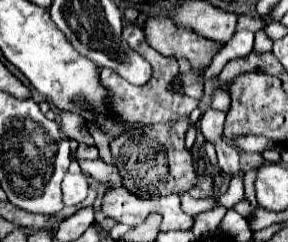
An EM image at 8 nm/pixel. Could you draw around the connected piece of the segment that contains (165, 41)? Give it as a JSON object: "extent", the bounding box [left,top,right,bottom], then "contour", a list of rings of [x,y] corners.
{"extent":[144,17,222,73],"contour":[[[154,17],[144,25],[144,33],[148,43],[160,51],[166,57],[174,59],[188,59],[192,65],[192,71],[200,73],[206,69],[214,55],[220,51],[222,43],[200,37],[188,29],[178,29],[170,19],[166,17]]]}

